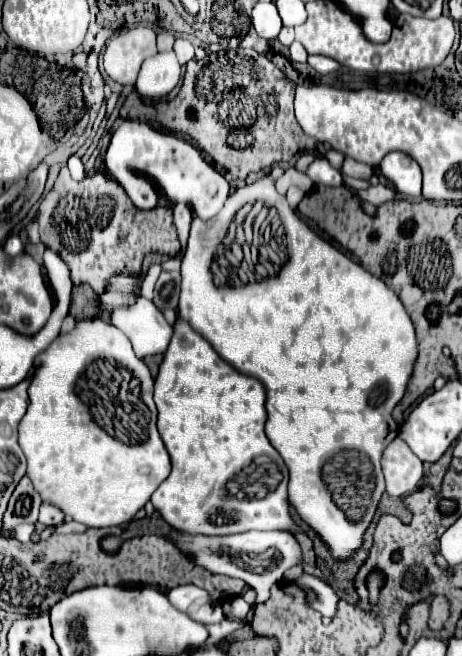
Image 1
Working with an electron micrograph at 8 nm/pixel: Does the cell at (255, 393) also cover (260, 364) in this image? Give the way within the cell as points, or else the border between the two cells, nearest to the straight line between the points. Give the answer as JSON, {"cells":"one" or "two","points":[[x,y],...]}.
{"cells":"two","points":[[222,358],[233,366],[235,370],[241,372],[241,374],[257,378],[265,387],[266,411],[268,414],[265,426],[266,432]]}

